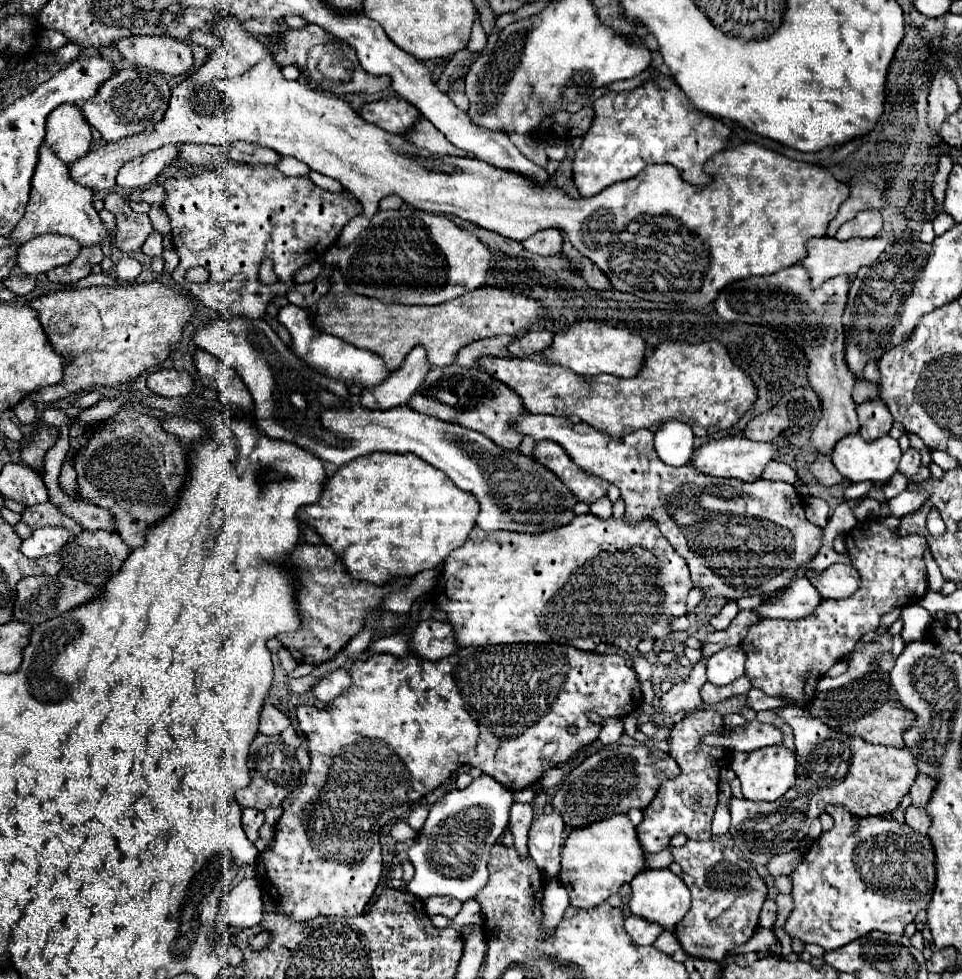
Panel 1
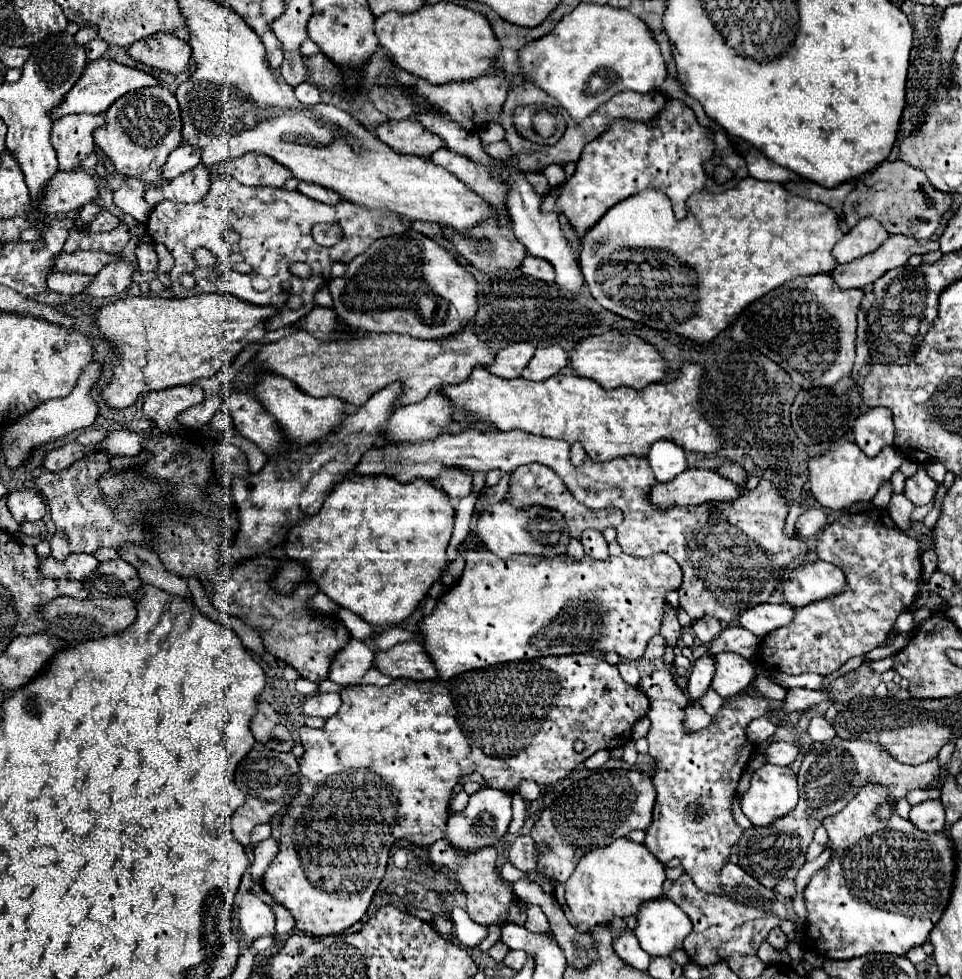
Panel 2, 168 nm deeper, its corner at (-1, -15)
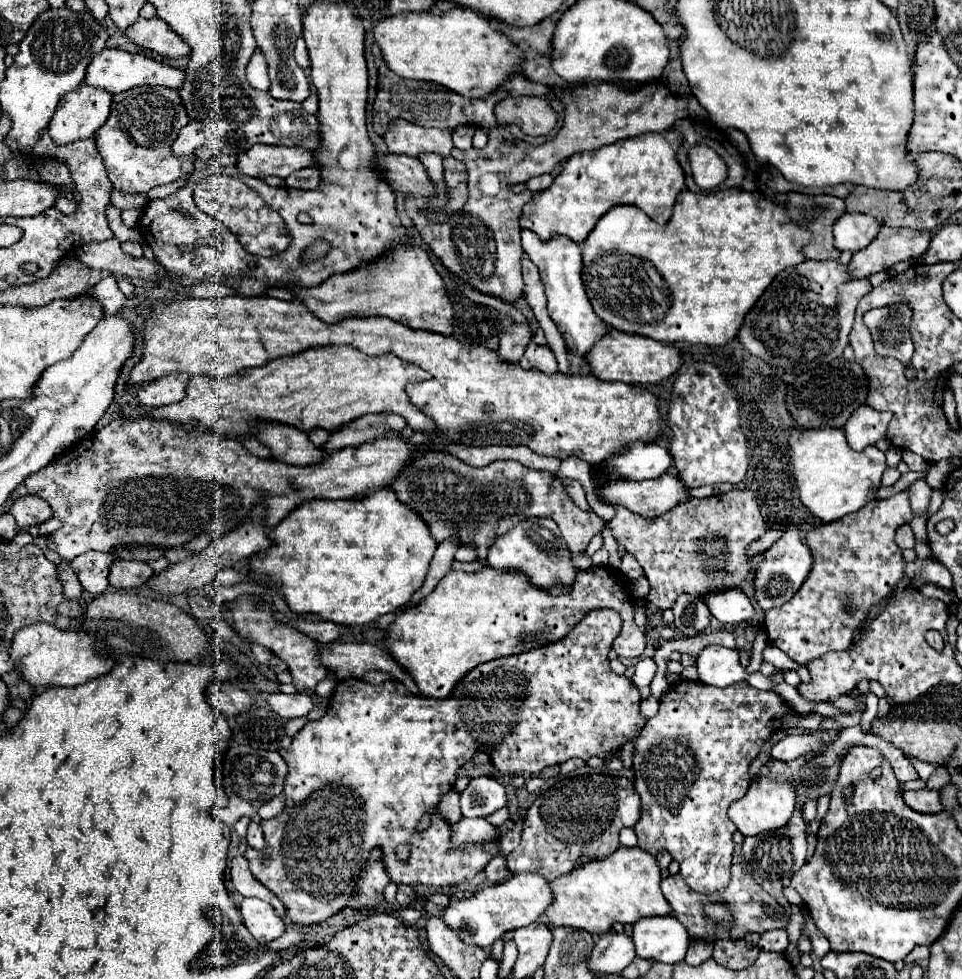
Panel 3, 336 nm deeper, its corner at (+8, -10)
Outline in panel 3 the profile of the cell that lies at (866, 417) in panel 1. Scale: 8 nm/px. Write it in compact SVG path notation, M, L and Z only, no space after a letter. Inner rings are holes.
M869 405L857 407L857 411L853 411L853 415L843 427L847 443L855 451L863 451L865 447L875 445L879 439L885 437L891 417L891 411L877 411Z

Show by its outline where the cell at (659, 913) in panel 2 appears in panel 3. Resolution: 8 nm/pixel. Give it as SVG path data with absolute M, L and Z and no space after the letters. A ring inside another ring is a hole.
M671 915L645 917L633 925L635 953L659 963L681 963L689 947L687 929Z

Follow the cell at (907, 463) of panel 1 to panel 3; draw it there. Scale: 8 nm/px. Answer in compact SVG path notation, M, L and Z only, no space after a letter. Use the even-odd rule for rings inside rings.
M921 479L921 481L915 481L907 491L909 491L909 499L911 499L913 517L927 515L929 501L931 501L931 487Z

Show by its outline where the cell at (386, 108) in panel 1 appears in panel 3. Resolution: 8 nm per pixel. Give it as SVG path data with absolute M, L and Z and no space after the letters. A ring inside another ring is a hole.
M395 119L389 125L385 143L391 153L405 153L411 157L417 157L425 151L433 151L447 157L453 149L449 129L425 129L405 119Z

